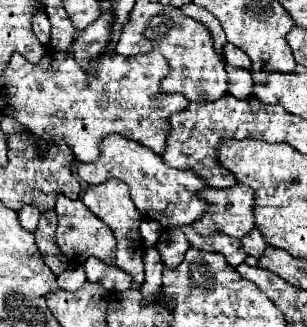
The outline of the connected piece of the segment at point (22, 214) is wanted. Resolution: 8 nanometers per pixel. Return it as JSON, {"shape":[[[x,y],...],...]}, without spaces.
{"shape":[[[23,206],[19,210],[19,222],[21,226],[27,230],[27,232],[33,232],[37,228],[37,222],[39,222],[39,210],[35,206]]]}

